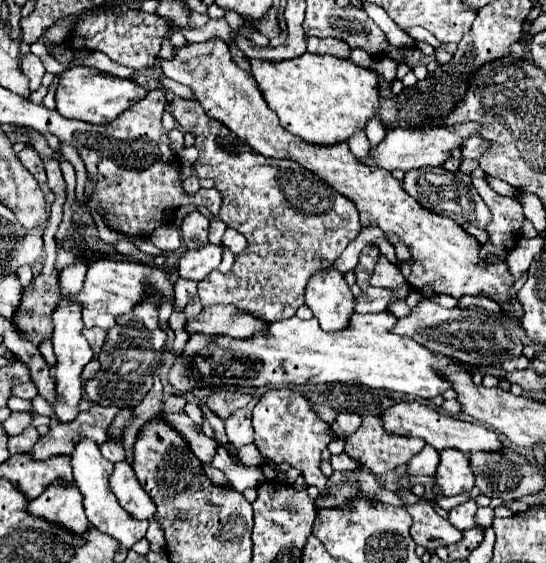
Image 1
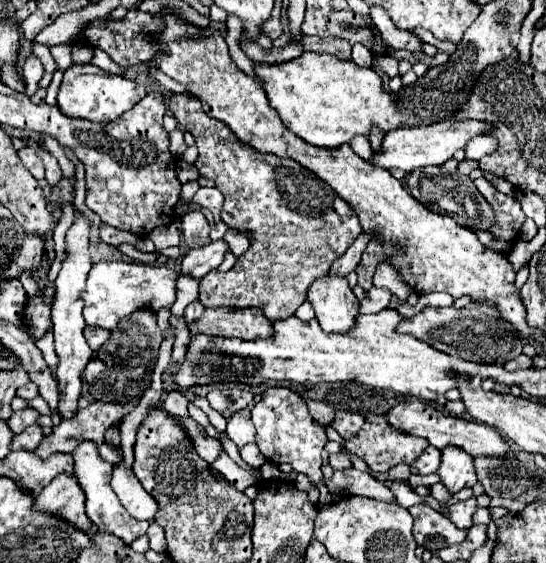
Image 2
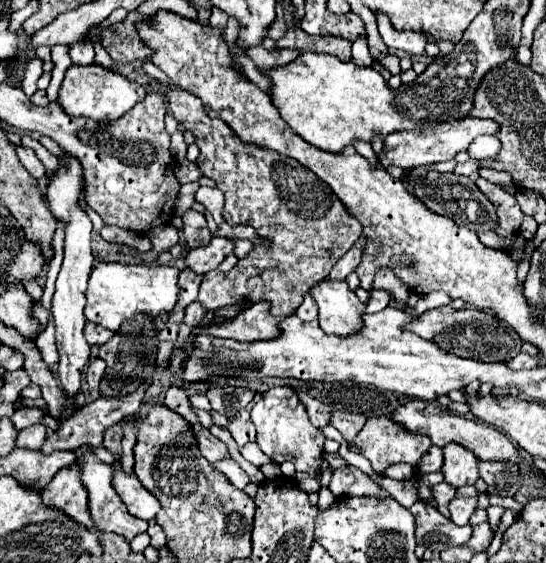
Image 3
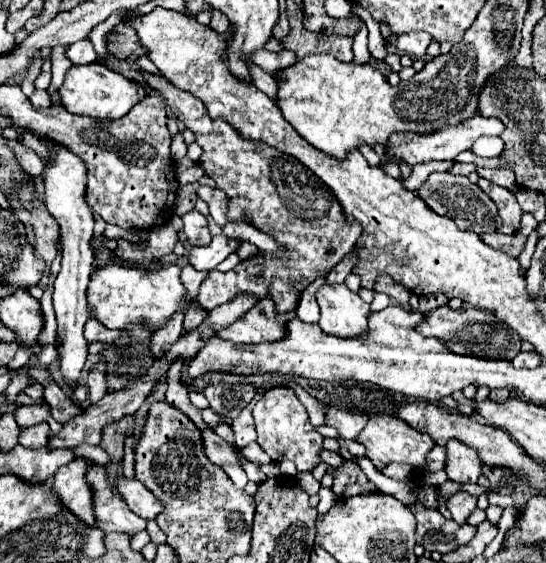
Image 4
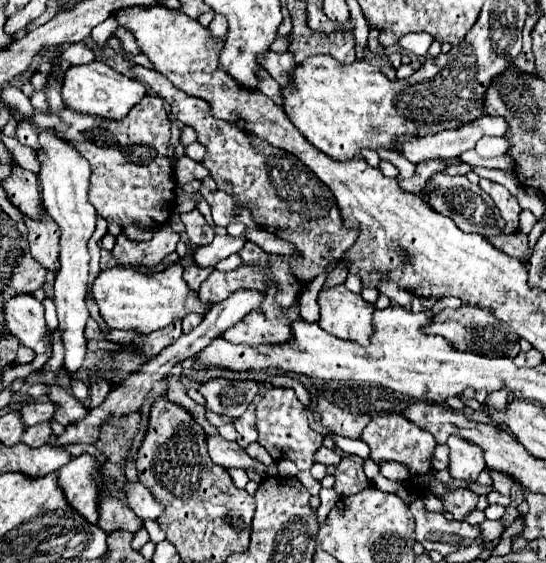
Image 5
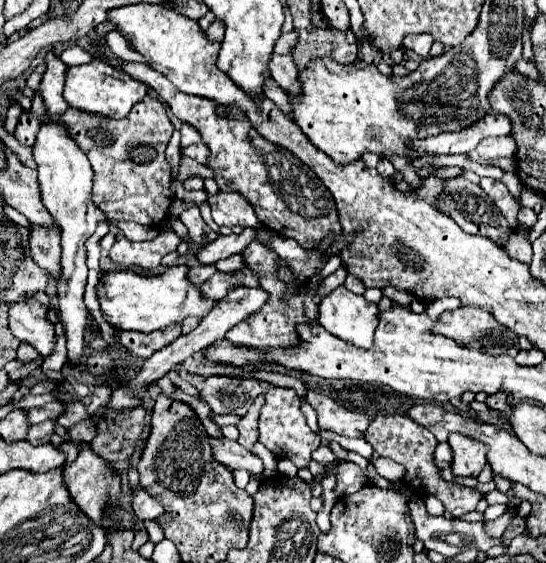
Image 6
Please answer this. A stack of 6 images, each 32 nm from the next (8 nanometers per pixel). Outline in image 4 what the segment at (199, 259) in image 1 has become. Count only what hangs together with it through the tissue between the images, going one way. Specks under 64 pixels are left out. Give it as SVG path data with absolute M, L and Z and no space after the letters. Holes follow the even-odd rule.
M214 236L208 246L192 248L188 254L188 260L196 270L212 270L224 258L228 258L232 252L236 252L240 248L240 244L242 244L242 240L234 240L234 238L226 238L226 236Z

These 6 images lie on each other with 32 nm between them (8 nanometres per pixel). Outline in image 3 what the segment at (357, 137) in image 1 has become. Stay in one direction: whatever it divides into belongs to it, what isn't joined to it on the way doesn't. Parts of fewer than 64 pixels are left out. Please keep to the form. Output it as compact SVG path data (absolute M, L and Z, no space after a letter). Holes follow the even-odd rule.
M358 138L358 140L354 142L354 148L359 154L364 156L364 158L366 158L371 165L373 166L378 165L377 155L374 153L372 146L369 142L360 140Z

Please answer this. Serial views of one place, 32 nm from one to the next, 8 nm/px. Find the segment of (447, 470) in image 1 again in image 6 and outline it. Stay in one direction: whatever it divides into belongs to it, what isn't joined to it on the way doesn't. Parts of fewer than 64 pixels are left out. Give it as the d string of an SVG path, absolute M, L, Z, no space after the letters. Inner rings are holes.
M454 432L448 438L448 442L454 452L454 460L452 460L454 474L476 478L486 464L488 448L484 448L484 444L480 444L478 440L472 440L468 436L460 436L458 432Z

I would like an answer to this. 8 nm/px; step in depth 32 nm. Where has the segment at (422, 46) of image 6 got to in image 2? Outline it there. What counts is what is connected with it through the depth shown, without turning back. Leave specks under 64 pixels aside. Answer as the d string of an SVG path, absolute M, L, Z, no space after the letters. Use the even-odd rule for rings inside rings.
M370 8L370 16L376 24L376 28L382 34L382 40L386 46L396 50L408 50L414 54L422 54L422 40L414 32L406 32L394 26L392 20L388 20L388 14L382 8Z

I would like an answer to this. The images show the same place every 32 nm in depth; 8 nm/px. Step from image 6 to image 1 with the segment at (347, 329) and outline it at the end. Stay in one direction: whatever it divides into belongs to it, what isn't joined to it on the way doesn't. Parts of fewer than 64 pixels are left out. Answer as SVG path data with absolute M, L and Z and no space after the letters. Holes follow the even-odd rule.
M332 268L314 274L304 298L324 332L348 328L348 320L354 314L354 296L342 274Z

